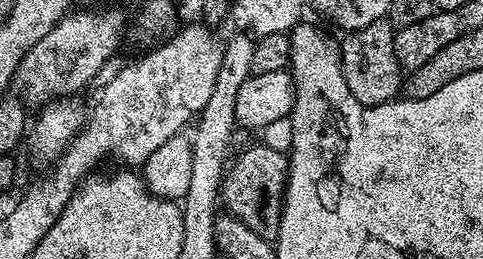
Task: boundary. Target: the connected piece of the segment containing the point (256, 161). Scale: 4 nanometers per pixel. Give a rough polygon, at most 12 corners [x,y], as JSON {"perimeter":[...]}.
{"perimeter":[[256,144],[226,175],[228,211],[263,239],[279,233],[286,153]]}

